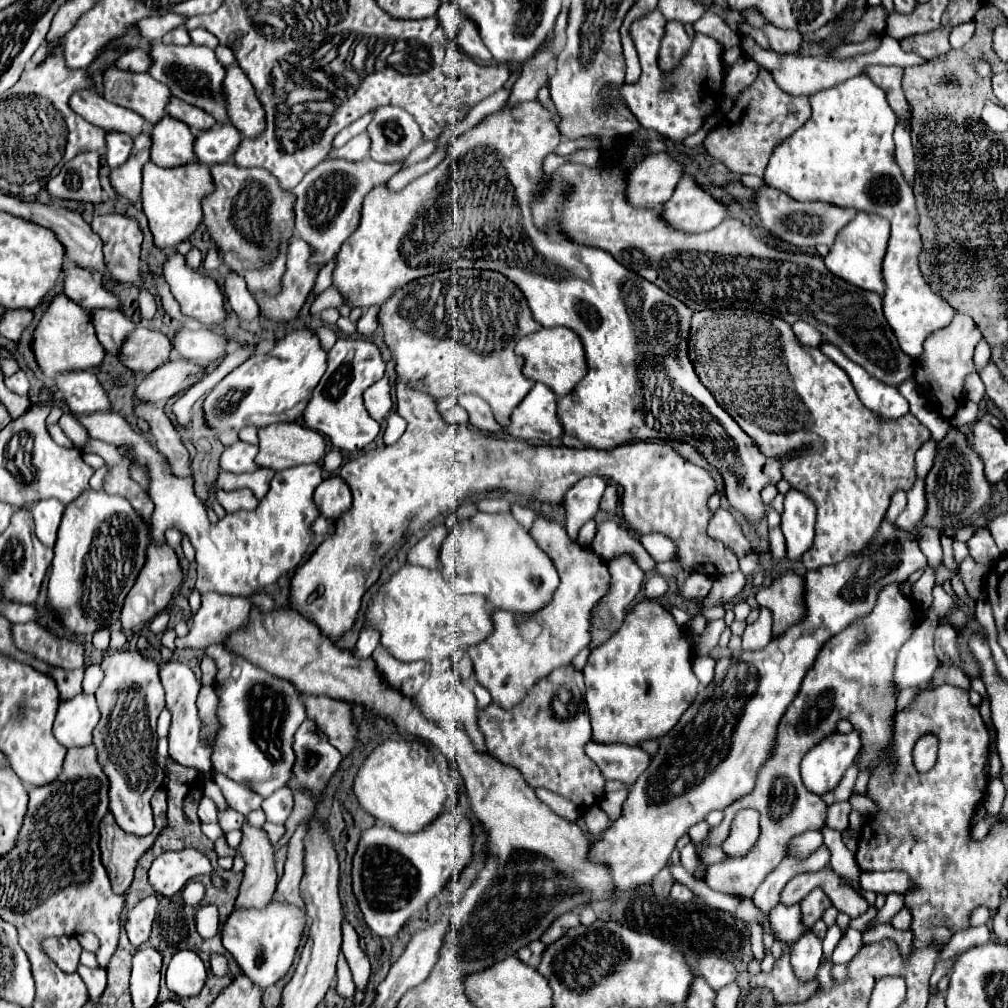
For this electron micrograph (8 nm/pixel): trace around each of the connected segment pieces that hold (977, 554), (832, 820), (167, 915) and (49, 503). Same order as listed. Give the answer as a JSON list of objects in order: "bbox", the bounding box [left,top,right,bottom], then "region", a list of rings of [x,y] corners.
[{"bbox":[967,527,1001,567],"region":[[[979,527],[977,533],[967,541],[967,545],[969,545],[969,555],[985,567],[991,567],[1001,557],[995,539],[991,537],[987,527]]]},{"bbox":[825,801,849,831],"region":[[[843,801],[843,803],[833,803],[827,807],[827,817],[825,817],[825,825],[835,829],[835,831],[843,831],[847,829],[847,817],[849,817],[849,803]]]},{"bbox":[141,893,225,963],"region":[[[181,893],[173,895],[171,901],[159,901],[157,923],[153,925],[149,941],[145,941],[141,947],[157,949],[163,959],[171,959],[181,949],[191,949],[199,953],[205,963],[209,963],[211,953],[225,953],[219,933],[209,941],[199,937],[193,923],[193,911],[187,907],[183,909]]]},{"bbox":[33,499,65,547],"region":[[[45,499],[39,501],[33,507],[33,517],[35,517],[35,535],[37,539],[47,545],[53,547],[55,545],[55,537],[57,537],[57,527],[61,523],[65,505],[57,499]]]}]

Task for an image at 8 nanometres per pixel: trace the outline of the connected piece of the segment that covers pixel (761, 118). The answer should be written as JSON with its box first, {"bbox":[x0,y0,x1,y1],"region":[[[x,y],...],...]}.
{"bbox":[703,69,811,177],"region":[[[761,69],[753,85],[735,101],[733,109],[727,113],[727,125],[711,131],[703,145],[711,157],[723,161],[725,167],[733,173],[763,177],[773,149],[811,117],[809,106],[809,99],[808,105],[803,105],[797,97],[783,93],[775,85],[773,77]]]}

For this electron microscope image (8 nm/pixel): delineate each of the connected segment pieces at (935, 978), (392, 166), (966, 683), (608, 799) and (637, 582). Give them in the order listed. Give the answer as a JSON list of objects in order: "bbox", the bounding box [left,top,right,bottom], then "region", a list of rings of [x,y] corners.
[{"bbox":[929,958,957,993],"region":[[[952,958],[946,962],[937,961],[934,971],[929,979],[930,984],[930,993],[935,993],[937,991],[937,983],[941,979],[941,977],[948,975],[950,972],[950,969],[953,967],[957,959]]]},{"bbox":[291,159,403,267],"region":[[[373,159],[349,163],[349,161],[321,161],[315,165],[301,183],[291,191],[295,197],[295,233],[311,245],[309,263],[315,267],[325,267],[341,249],[343,241],[357,229],[361,217],[363,197],[377,185],[387,183],[399,169],[403,161],[397,163],[377,163]]]},{"bbox":[929,664,971,690],"region":[[[947,664],[940,665],[936,669],[929,689],[935,689],[945,683],[965,690],[970,690],[971,688],[970,680],[966,675],[960,669]]]},{"bbox":[599,789,627,821],"region":[[[627,789],[615,791],[615,793],[605,793],[605,797],[599,801],[599,807],[609,815],[611,821],[615,821],[621,815],[621,805],[627,799]]]},{"bbox":[589,555,645,649],"region":[[[621,555],[609,561],[609,573],[611,573],[609,593],[601,597],[601,601],[595,605],[591,613],[589,649],[603,645],[619,631],[619,627],[623,625],[625,609],[635,599],[645,579],[645,573],[633,563],[629,555]]]}]

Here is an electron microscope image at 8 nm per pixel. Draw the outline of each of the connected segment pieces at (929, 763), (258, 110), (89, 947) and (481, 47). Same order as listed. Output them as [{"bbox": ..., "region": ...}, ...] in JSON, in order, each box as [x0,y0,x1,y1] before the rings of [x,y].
[{"bbox":[913,733,937,771],"region":[[[925,733],[917,743],[915,743],[915,749],[913,749],[913,761],[915,761],[915,767],[917,771],[929,771],[933,765],[935,765],[935,759],[937,759],[937,737],[933,733]]]},{"bbox":[221,65,265,137],"region":[[[229,65],[225,71],[227,75],[221,89],[225,89],[225,101],[229,101],[229,123],[233,123],[243,137],[263,133],[265,113],[247,75],[239,69],[239,65]]]},{"bbox":[75,933,99,953],"region":[[[77,933],[75,937],[77,937],[77,941],[81,943],[81,947],[83,947],[85,951],[91,951],[91,953],[97,951],[99,941],[97,941],[97,937],[95,937],[93,933]]]},{"bbox":[457,19,493,63],"region":[[[463,19],[463,21],[461,21],[461,31],[459,31],[459,35],[457,35],[457,43],[459,43],[459,47],[461,47],[469,57],[473,57],[473,59],[477,59],[477,61],[489,63],[489,61],[493,59],[491,53],[489,53],[489,49],[485,47],[485,43],[483,43],[481,37],[479,37],[477,25],[475,25],[473,21],[469,21],[469,19]]]}]

